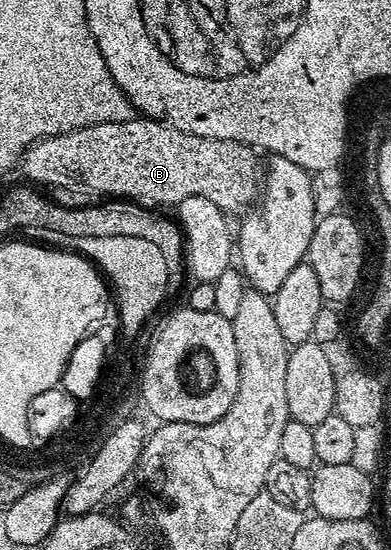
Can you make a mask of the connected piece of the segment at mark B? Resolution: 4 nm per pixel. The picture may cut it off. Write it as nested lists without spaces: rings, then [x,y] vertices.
[[[137,115],[125,123],[97,123],[65,135],[34,141],[23,150],[21,165],[23,163],[23,173],[28,177],[26,180],[39,187],[81,187],[92,195],[100,193],[103,199],[126,199],[156,211],[166,210],[166,205],[177,207],[181,199],[201,195],[201,199],[209,199],[209,203],[216,205],[223,214],[232,215],[242,214],[248,208],[246,205],[251,200],[254,202],[260,192],[261,165],[259,169],[259,161],[255,157],[258,157],[256,150],[249,145],[189,135],[161,121]]]

